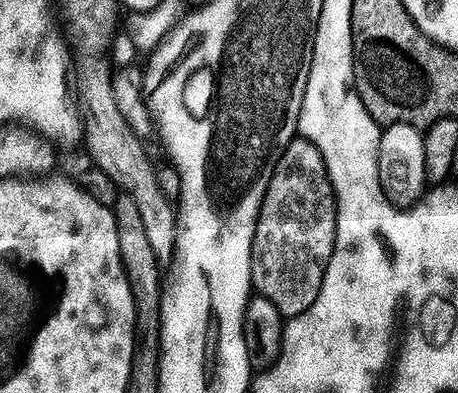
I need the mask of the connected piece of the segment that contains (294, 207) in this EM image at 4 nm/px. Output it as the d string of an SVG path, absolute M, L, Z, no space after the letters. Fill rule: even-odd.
M296 138L282 154L266 190L257 219L252 252L252 286L263 299L274 302L281 317L300 316L318 298L328 263L335 254L337 201L323 155L311 141Z

